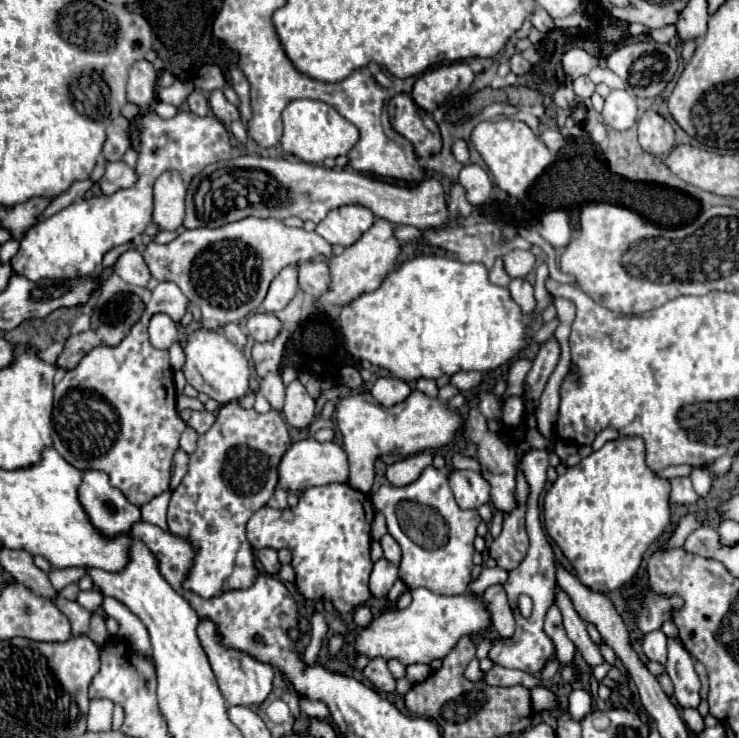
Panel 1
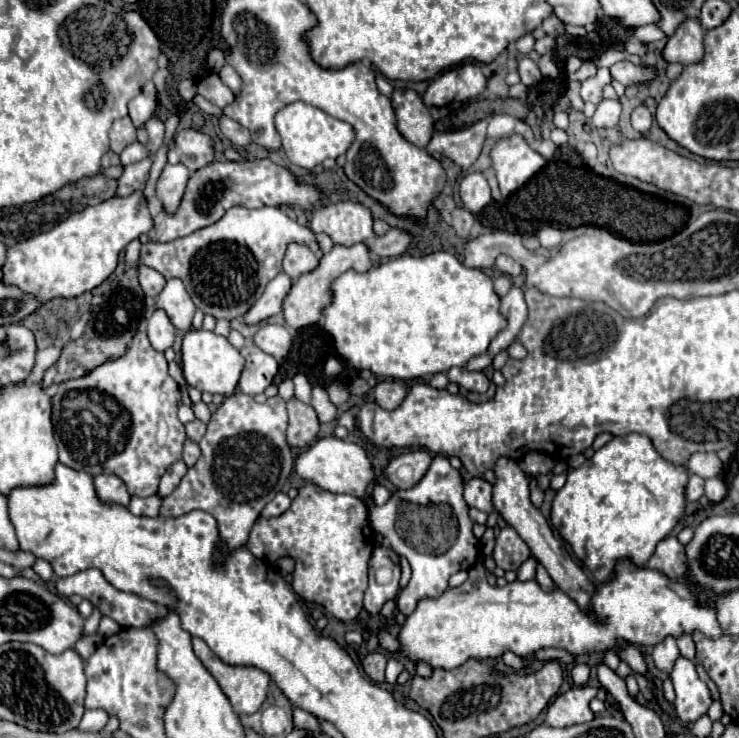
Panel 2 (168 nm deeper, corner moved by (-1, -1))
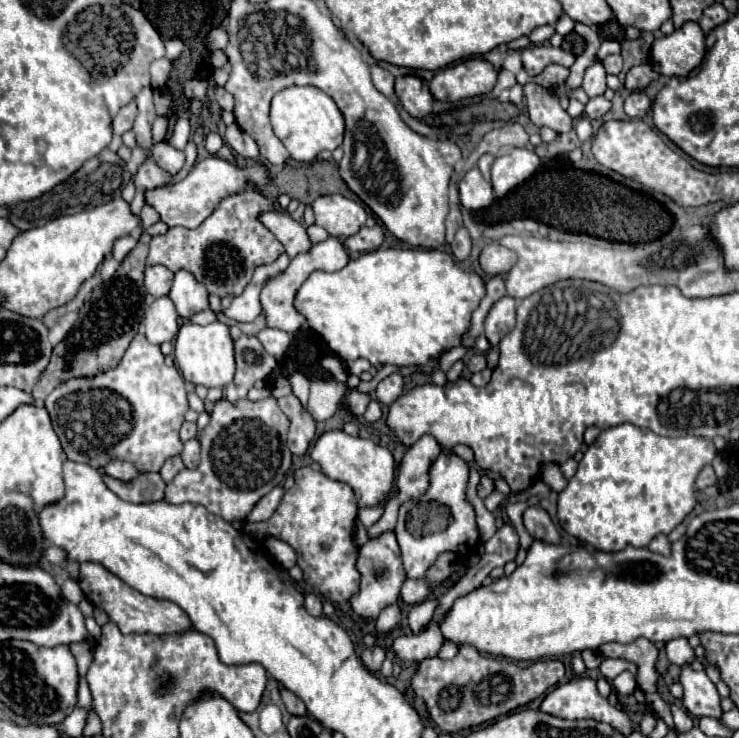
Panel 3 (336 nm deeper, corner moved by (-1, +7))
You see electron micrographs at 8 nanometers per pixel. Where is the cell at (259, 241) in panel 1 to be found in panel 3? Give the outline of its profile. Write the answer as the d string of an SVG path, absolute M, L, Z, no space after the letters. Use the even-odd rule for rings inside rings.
M244 190L236 196L228 196L198 228L170 228L164 236L154 236L150 240L148 264L162 264L172 272L186 270L206 286L208 294L236 298L250 284L252 274L260 264L270 264L282 254L282 244L260 222L264 212L276 210L280 208L260 192Z

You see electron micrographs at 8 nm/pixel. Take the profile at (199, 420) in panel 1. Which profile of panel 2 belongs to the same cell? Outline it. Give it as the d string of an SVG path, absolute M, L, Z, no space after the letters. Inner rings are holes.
M194 420L190 424L186 424L186 438L192 442L198 442L206 432L206 424L202 424L200 420Z

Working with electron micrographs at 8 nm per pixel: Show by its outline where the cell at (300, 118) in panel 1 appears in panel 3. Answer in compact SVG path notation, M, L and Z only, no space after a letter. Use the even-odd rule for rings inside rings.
M292 86L278 92L272 98L270 122L274 134L298 162L312 162L322 150L338 148L344 138L344 116L340 108L328 94L312 86Z

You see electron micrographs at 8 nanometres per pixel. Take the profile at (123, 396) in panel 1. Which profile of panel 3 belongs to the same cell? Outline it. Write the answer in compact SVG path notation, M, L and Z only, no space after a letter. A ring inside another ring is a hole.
M144 334L134 336L116 368L110 368L96 376L70 378L62 382L48 394L44 406L52 418L54 432L62 442L62 450L72 462L86 462L94 468L102 468L104 464L116 458L132 462L140 474L146 474L158 472L168 458L178 456L182 452L178 432L184 422L184 412L188 410L186 384L182 374L174 366L170 368L164 364L164 354L160 346L150 344Z

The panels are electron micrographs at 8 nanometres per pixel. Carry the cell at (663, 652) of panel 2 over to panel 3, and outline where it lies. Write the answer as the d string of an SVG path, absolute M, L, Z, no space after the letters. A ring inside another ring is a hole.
M674 638L674 640L666 642L666 656L676 666L682 666L682 664L692 662L696 658L694 650L690 648L690 644L688 644L686 638Z

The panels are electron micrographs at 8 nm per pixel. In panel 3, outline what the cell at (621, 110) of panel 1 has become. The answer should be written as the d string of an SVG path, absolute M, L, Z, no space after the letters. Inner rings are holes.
M596 96L596 98L590 98L590 102L586 104L586 116L590 120L596 120L596 118L602 118L604 114L608 114L612 108L612 102L606 100L604 96Z

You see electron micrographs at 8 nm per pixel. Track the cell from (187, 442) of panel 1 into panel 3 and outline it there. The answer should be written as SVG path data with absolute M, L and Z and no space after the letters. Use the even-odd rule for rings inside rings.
M194 438L194 440L184 442L184 450L182 450L180 456L182 456L186 468L196 468L196 464L200 460L200 444L198 444L198 440Z

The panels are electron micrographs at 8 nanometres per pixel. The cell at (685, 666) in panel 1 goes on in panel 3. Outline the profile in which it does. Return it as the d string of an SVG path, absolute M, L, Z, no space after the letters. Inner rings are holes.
M684 664L680 672L680 684L684 688L682 704L688 710L688 714L696 718L702 716L720 718L722 714L720 696L714 682L706 676L706 672L696 672L692 670L690 664Z

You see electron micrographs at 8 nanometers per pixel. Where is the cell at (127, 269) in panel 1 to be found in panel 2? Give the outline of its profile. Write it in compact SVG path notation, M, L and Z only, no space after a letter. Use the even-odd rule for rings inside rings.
M138 264L138 270L140 270L140 286L142 286L144 294L156 298L164 288L166 278L160 276L160 272L156 272L156 270L152 270L152 268L144 266L144 264Z

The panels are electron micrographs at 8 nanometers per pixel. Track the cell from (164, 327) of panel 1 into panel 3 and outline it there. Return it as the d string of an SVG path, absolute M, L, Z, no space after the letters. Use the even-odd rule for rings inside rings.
M168 296L156 298L144 316L146 336L152 344L172 342L178 334L178 316L172 300Z

